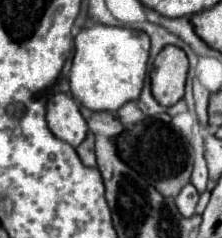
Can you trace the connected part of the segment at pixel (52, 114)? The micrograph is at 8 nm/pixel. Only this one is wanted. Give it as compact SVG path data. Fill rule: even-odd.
M55 92L47 100L47 126L59 140L71 146L79 146L89 130L75 100L63 92Z

